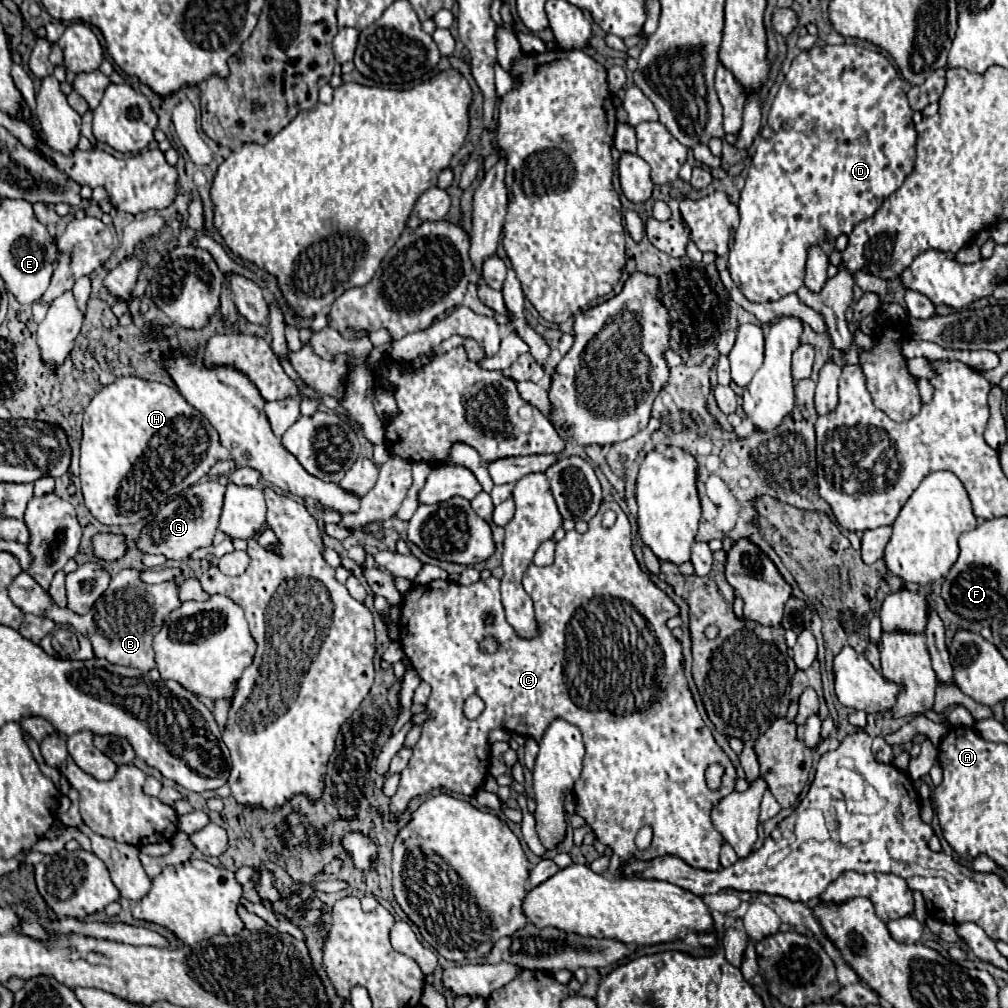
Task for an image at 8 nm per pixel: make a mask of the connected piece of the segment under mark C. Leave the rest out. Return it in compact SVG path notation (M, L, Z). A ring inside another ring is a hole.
M615 501L601 503L599 513L589 521L585 533L567 531L557 543L553 565L529 565L523 585L535 603L539 621L539 635L531 641L517 637L507 623L499 599L499 579L495 577L479 579L467 587L437 579L425 585L413 585L407 591L399 617L399 631L403 631L399 643L419 677L431 685L431 695L425 703L429 717L423 723L421 739L413 747L409 765L401 771L397 793L391 797L389 821L395 823L413 797L427 795L439 787L461 795L477 793L489 773L489 731L505 729L539 743L553 719L565 719L581 731L585 743L583 773L575 783L577 813L587 821L595 837L611 849L609 871L613 877L625 877L621 875L623 865L631 859L649 861L665 855L679 857L697 869L719 871L723 837L713 827L709 813L719 799L733 791L735 767L715 743L695 707L683 675L681 645L665 625L669 617L679 615L679 607L637 565L631 549L631 527L623 509ZM607 509L617 513L617 521L609 529L601 525ZM487 615L491 617L491 625L485 623ZM487 635L493 635L501 643L493 655L479 651L479 641ZM471 695L479 695L485 703L483 713L473 721L463 713L463 703ZM713 763L725 767L725 783L717 791L711 791L705 781L705 771ZM643 825L651 825L655 833L653 845L647 851L635 847L635 835Z

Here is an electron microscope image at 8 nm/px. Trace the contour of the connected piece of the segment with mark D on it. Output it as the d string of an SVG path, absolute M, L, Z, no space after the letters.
M813 45L807 51L801 51L793 63L789 73L785 75L779 93L771 105L767 125L763 127L759 135L759 143L755 149L755 155L749 165L749 173L745 179L745 187L741 191L741 201L739 201L739 227L733 237L733 247L729 251L729 273L739 291L753 303L763 303L763 301L777 301L789 293L797 293L797 289L803 285L805 279L805 261L807 261L807 251L811 245L823 245L825 241L837 239L841 233L851 233L851 229L871 217L879 205L895 193L905 177L913 171L913 161L915 161L915 125L913 125L913 109L909 107L907 95L901 89L901 79L895 71L895 67L887 61L877 51L861 49L855 45Z

